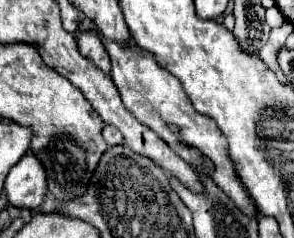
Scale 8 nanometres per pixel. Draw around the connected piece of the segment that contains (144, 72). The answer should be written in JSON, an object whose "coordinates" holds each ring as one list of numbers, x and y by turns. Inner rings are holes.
{"coordinates":[[102,39,102,41,104,41,104,47,108,49,108,55,112,61,112,73,110,73,112,81,118,87,126,109,130,109,140,123,148,125,156,135,160,135,172,147,172,151,176,151,196,171,210,175,210,179,236,203,236,207,240,211,244,211,246,215,258,217,256,205,252,203,252,199,248,197,248,193,244,191,244,187,236,175,234,163,228,155,228,143,224,143,220,129,216,127,216,123,212,123,212,119,194,111,180,81,174,79,168,71,164,71,148,51,140,51,134,43,118,45,118,43,106,41,106,39],[168,125,178,127,178,133,172,133,168,129]]}

